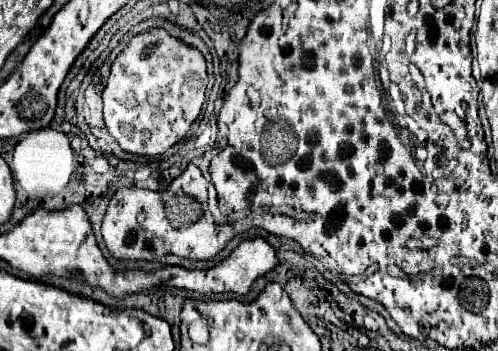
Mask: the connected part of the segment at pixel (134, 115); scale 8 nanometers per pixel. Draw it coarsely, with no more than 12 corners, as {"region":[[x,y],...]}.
{"region":[[166,30],[114,60],[104,122],[156,156],[198,118],[204,56]]}

